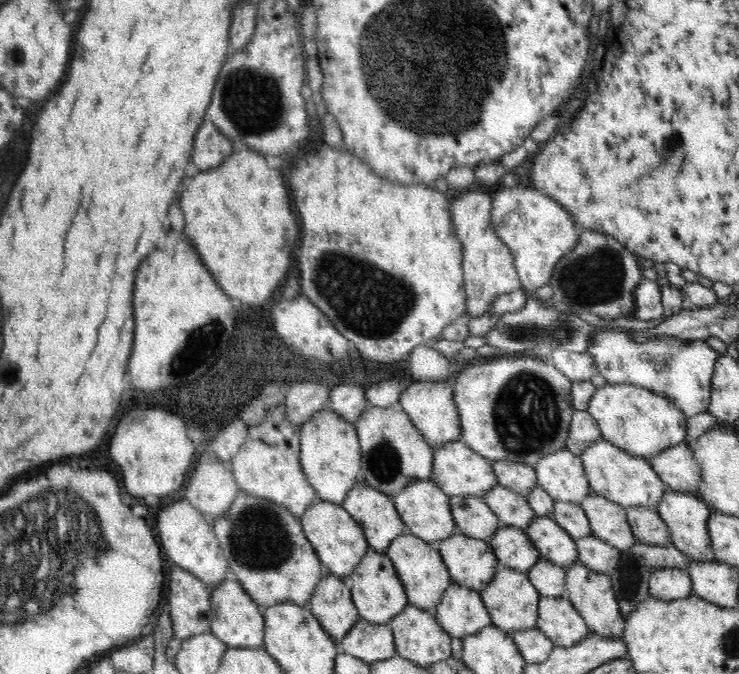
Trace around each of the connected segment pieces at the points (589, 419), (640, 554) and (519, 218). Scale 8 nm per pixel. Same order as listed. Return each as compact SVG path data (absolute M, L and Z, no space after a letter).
M575 409L568 430L566 448L572 454L580 457L584 449L599 440L601 436L602 434L594 417L587 410Z
M636 542L634 546L621 551L616 570L613 570L612 574L610 574L620 613L624 615L624 618L627 618L633 610L636 610L636 606L640 602L644 602L650 596L650 575L655 570L664 569L665 567L688 570L692 561L690 557L686 557L680 550L674 548L673 544L654 546Z
M496 186L492 198L492 231L510 249L513 265L521 280L522 289L536 291L549 284L555 264L578 242L580 230L571 214L558 202L537 189Z

